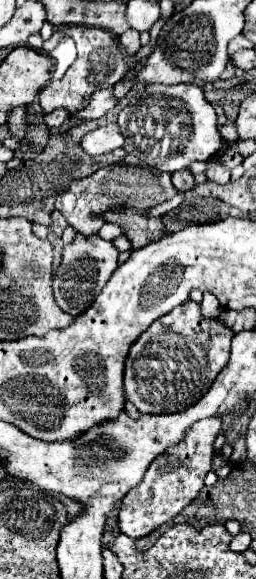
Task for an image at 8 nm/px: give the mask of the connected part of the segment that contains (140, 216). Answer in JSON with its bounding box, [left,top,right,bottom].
[105,210,165,250]

